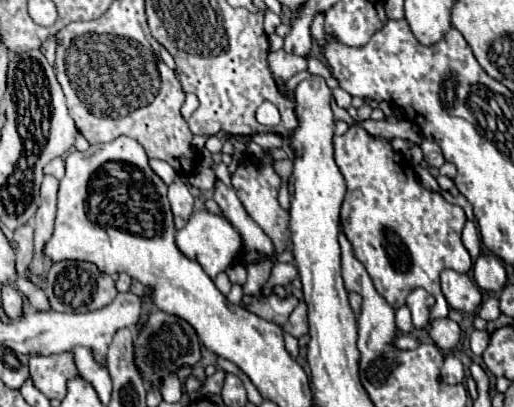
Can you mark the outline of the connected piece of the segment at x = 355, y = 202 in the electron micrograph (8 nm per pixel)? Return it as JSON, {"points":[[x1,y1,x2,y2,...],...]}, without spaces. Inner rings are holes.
{"points":[[351,126,343,136,333,136,333,148,335,148,335,162,337,162,337,166,339,166,339,170,341,170,343,178,345,178,345,184,347,184,347,194,345,194,345,200,343,200,343,206,341,206,341,228,343,228,345,236,349,238,349,242,353,244,353,252,355,252,357,260,363,262,363,266,367,268,367,272,369,272,369,276,371,276,371,280,373,280,373,284,375,284,375,290,397,310,397,308,405,306,405,300,407,300,409,292,411,292,413,288,419,288,419,286,421,286,421,288,425,288,427,292,431,292,431,294,435,296,435,305,431,309,429,323,432,323,433,320,437,318,445,318,447,312,449,312,449,304,447,304,447,300,445,300,445,296,443,296,443,292,441,292,439,277,441,272,443,272,445,268,451,268,451,270,455,270,455,272,469,272,469,268,471,268,471,264,473,264,469,252,467,252,465,246,461,244,461,230,463,230,463,226,465,226,465,212,463,212,463,208,461,208,461,206,455,206,455,204,451,204,451,202,447,202,441,192,425,192,425,188,419,184,419,178,417,178,415,170,413,170,411,166,405,166,405,158,391,148,389,140,369,136,361,126]]}

